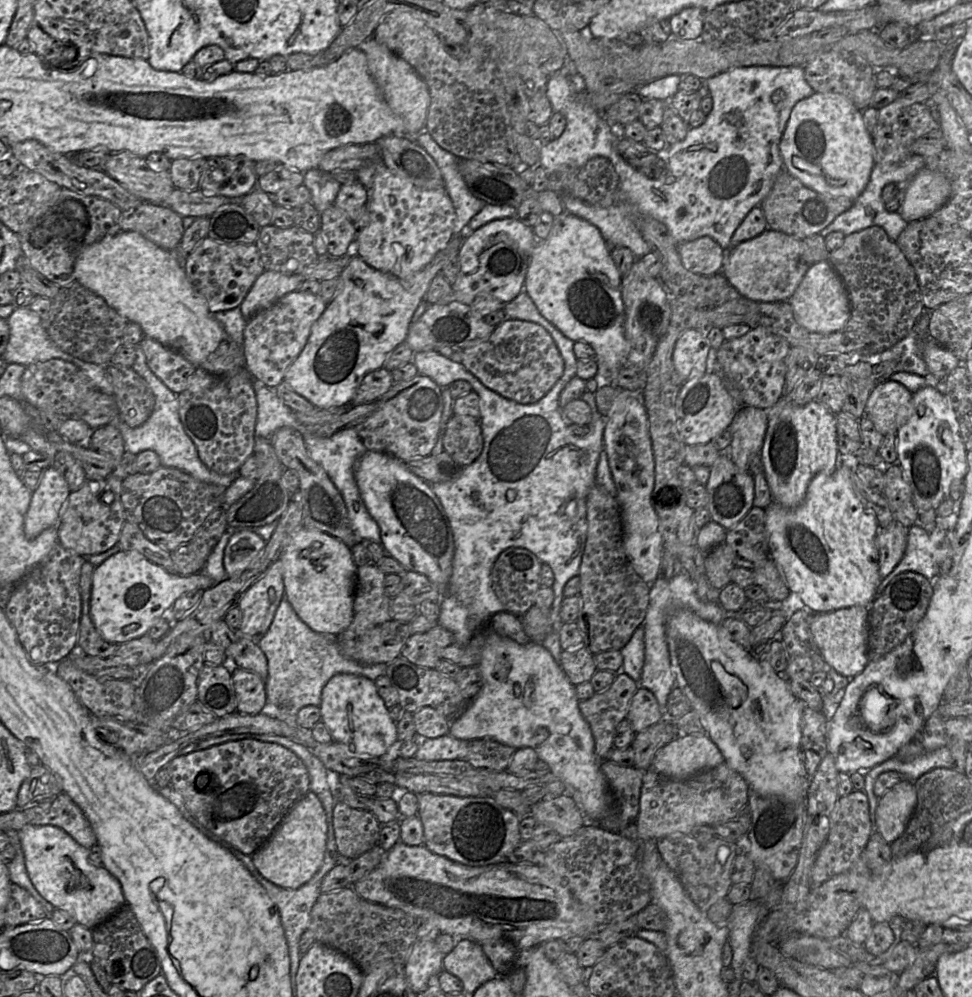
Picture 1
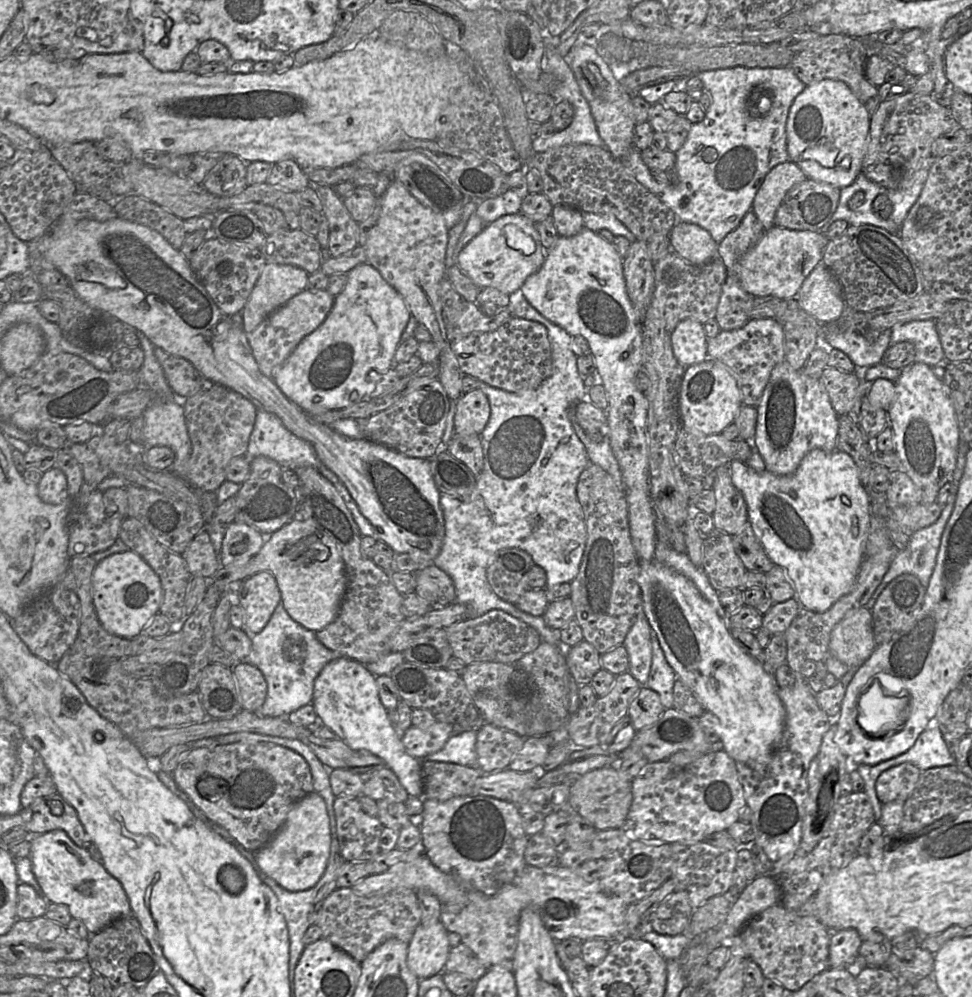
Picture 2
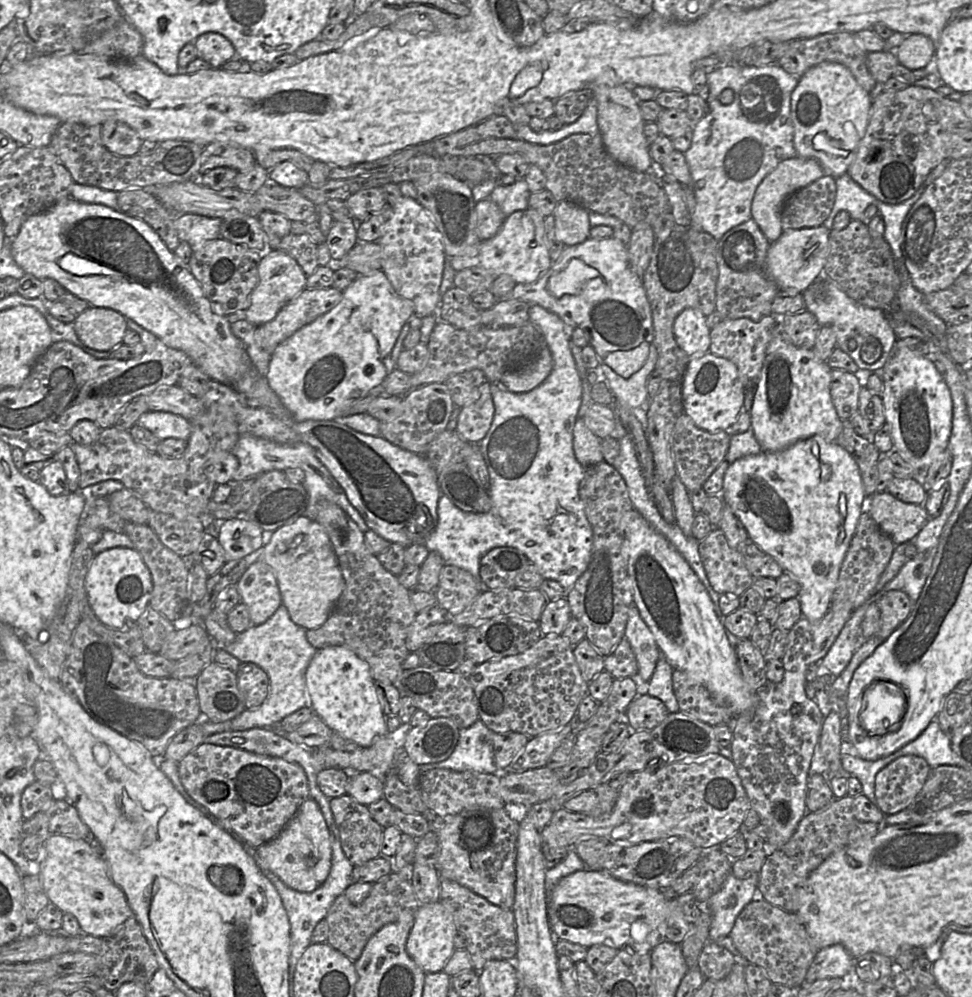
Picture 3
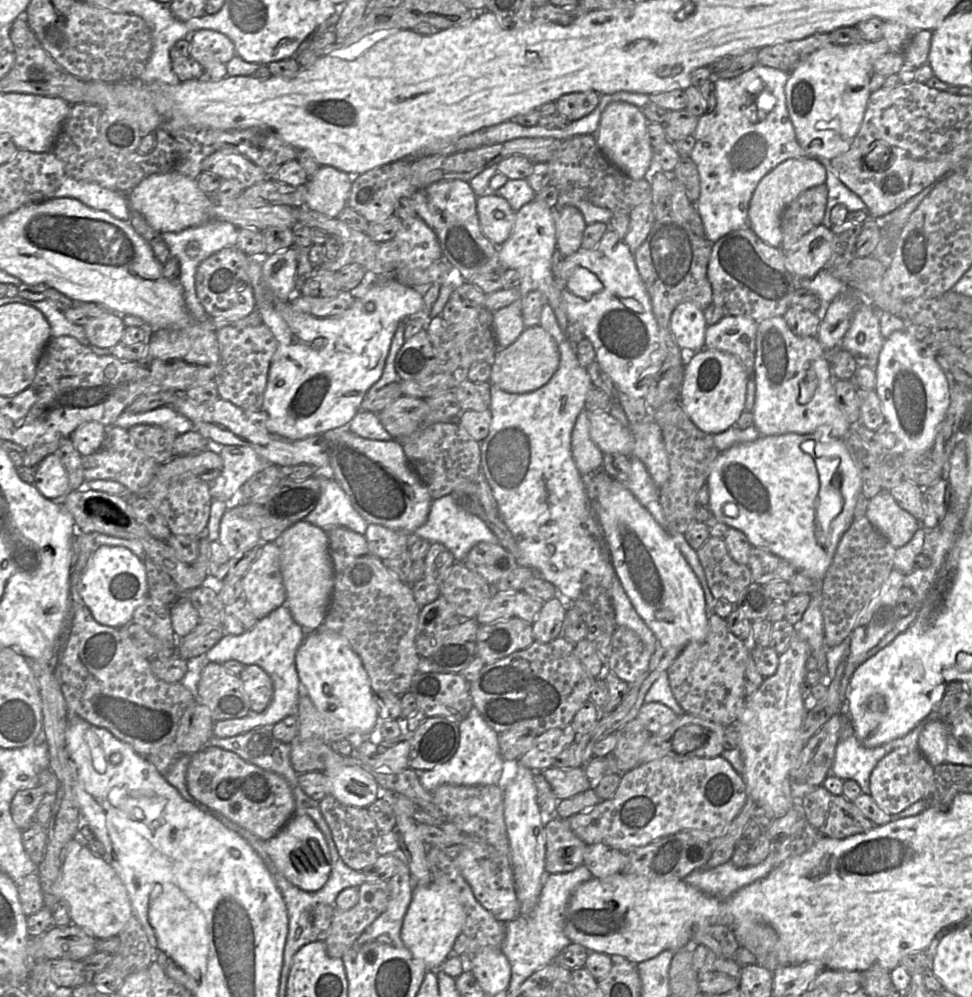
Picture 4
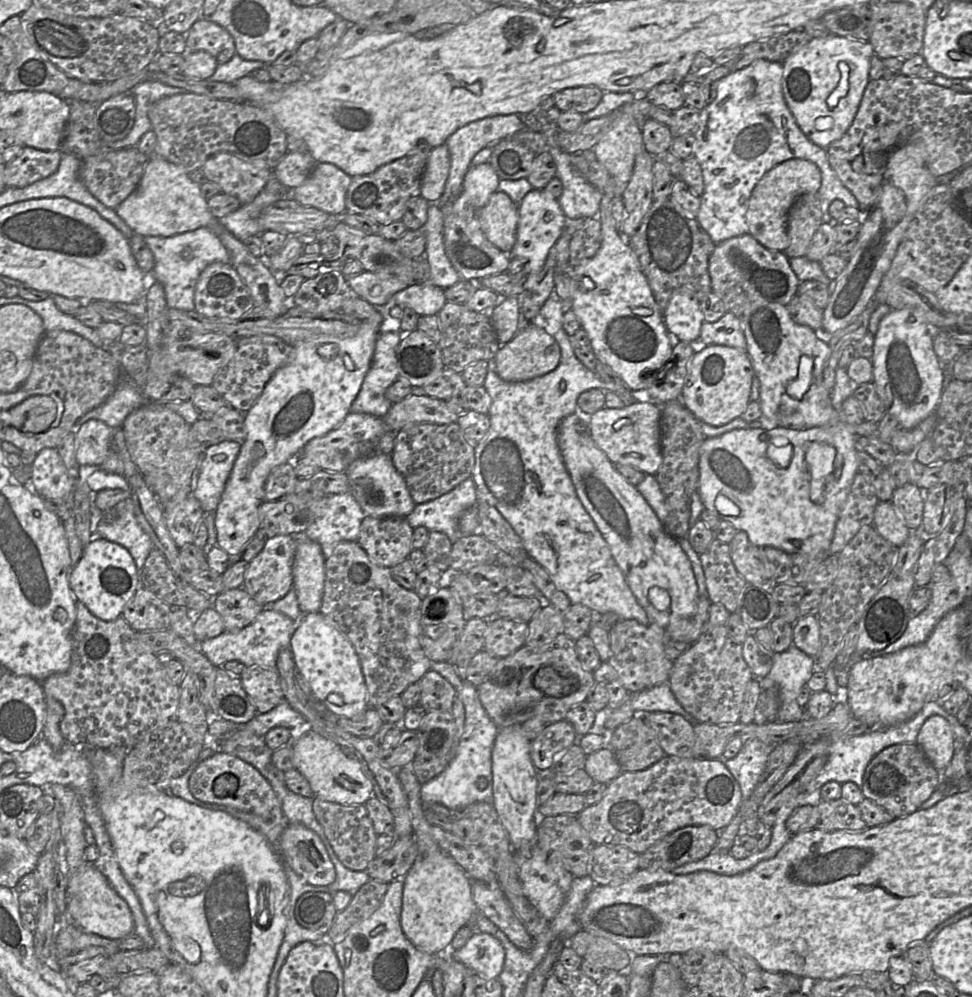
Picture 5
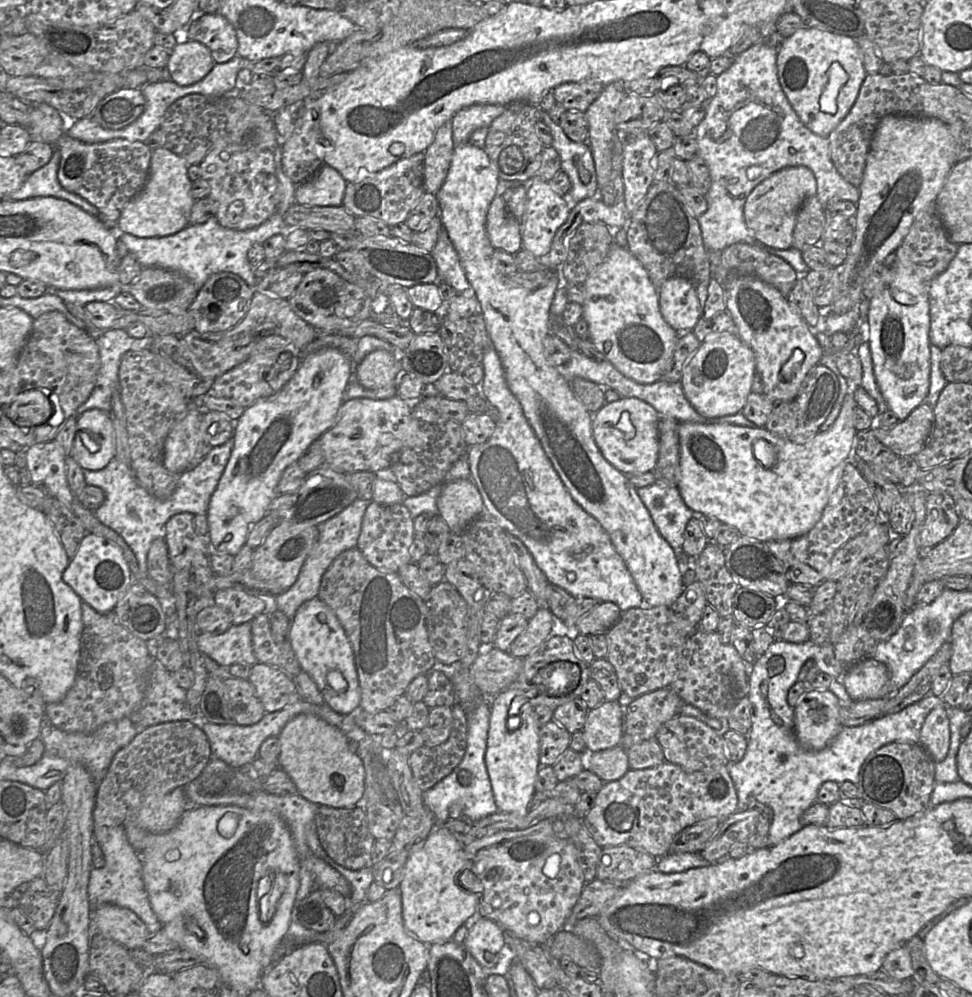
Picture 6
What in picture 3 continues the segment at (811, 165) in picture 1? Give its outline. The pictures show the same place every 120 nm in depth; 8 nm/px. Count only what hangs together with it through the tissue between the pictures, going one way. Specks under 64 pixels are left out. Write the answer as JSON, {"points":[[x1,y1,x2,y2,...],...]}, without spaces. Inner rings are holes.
{"points":[[822,62,800,78,791,94,794,147,798,156,815,159,825,175,838,177,847,172,870,117,871,99,850,70,839,63]]}

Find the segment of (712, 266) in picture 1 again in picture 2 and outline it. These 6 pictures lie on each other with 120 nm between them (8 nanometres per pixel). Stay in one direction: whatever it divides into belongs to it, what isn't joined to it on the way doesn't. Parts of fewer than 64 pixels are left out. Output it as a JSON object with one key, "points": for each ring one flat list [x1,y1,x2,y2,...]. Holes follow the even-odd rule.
{"points":[[678,222,670,232,671,250,687,262,703,265,717,256,718,243,701,226]]}

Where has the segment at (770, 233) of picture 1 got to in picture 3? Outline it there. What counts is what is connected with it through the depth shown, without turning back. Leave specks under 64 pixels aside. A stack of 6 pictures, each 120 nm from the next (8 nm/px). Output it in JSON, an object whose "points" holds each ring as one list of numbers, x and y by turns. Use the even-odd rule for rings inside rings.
{"points":[[821,226,790,229,770,244,767,253,767,268,770,277,780,290,797,290,802,293,822,279,822,272,829,254,829,232]]}

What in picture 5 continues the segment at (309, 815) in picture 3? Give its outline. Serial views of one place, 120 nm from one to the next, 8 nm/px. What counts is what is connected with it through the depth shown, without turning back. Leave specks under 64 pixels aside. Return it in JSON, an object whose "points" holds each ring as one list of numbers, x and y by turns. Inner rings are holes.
{"points":[[287,824,280,836,283,853,283,865,290,867,308,884,318,887,328,887,336,879,334,865,320,838,312,830,301,824]]}

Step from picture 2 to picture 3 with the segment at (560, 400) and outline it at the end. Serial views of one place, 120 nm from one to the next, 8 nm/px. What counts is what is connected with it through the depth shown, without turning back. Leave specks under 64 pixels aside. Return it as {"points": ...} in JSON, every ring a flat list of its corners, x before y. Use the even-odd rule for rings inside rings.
{"points":[[530,305,529,321,541,332,550,350,553,367,548,377,536,388,525,393,513,393,499,384,490,384,494,404,491,426,479,442,489,474,488,495,491,509,487,513,464,512,442,494,437,507,438,523,425,542,429,552,436,551,445,565,459,567,479,580,481,558,497,547,513,547,534,564,543,579,557,581,565,590,564,597,587,569,592,553,593,532,579,497,579,485,585,468,576,460,573,451,573,428,582,401,582,381,568,346,569,330,554,313,539,305]]}

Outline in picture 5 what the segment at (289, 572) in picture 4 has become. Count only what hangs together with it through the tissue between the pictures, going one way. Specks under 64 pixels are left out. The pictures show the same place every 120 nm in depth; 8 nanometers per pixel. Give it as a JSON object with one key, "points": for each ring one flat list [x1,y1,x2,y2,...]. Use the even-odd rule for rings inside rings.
{"points":[[290,534,297,537,297,547,293,563,293,587,303,614,320,612,325,581,325,563,322,548,304,534]]}

